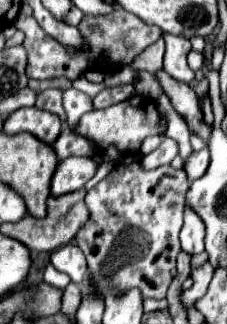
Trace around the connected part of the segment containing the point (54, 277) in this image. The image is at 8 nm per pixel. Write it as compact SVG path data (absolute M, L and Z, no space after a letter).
M50 263L44 269L43 281L61 289L65 289L66 286L71 282L68 275L57 271Z

